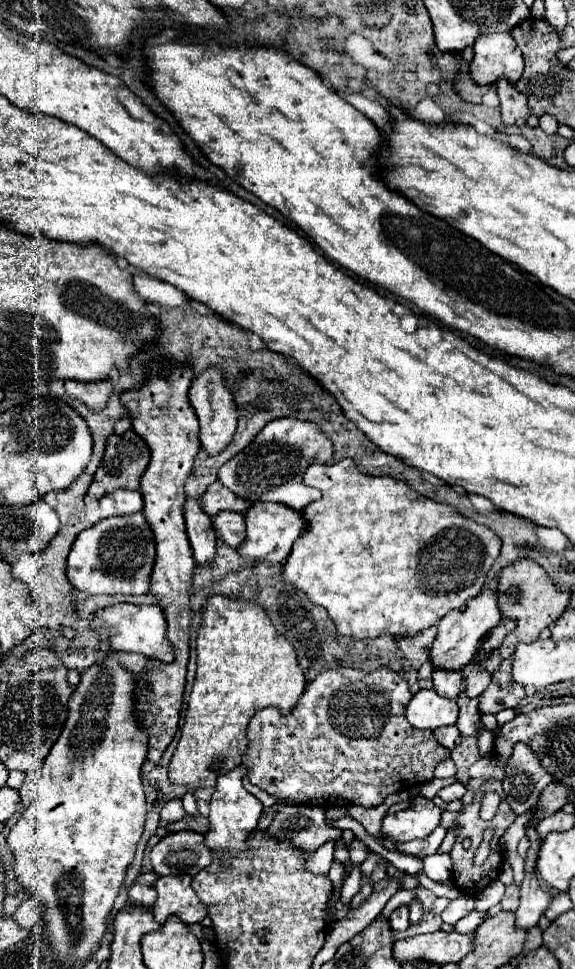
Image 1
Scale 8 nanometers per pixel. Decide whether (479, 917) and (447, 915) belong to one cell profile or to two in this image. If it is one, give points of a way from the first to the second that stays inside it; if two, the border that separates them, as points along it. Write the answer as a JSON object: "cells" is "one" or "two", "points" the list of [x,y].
{"cells":"two","points":[[454,925],[456,925],[456,923],[460,919],[466,917],[473,910],[476,909]]}

